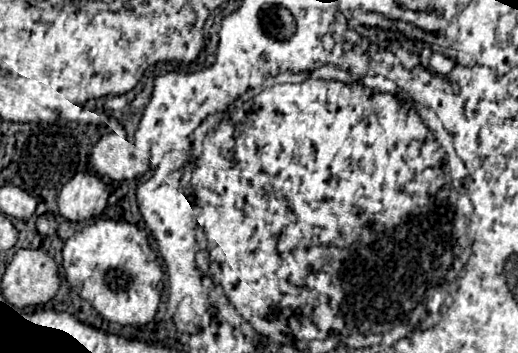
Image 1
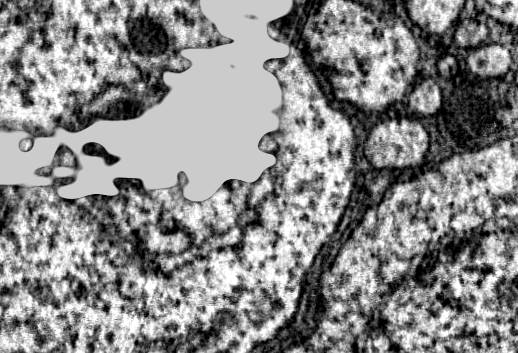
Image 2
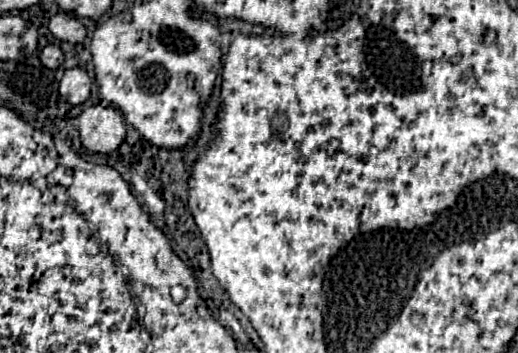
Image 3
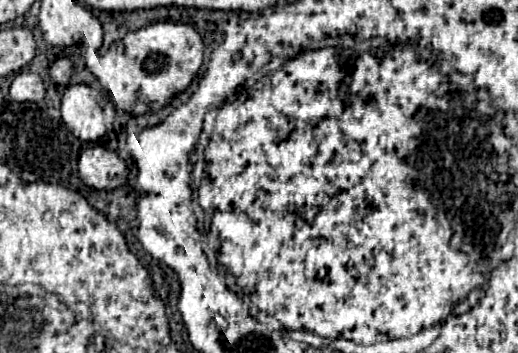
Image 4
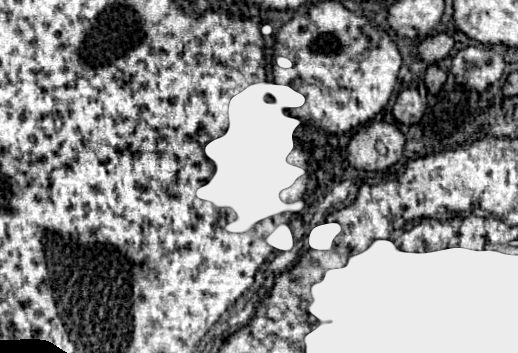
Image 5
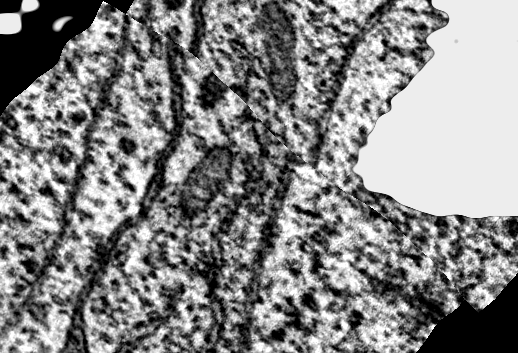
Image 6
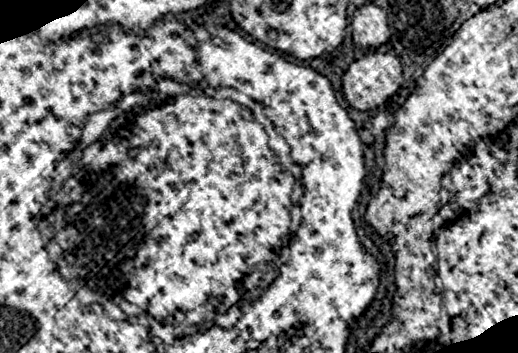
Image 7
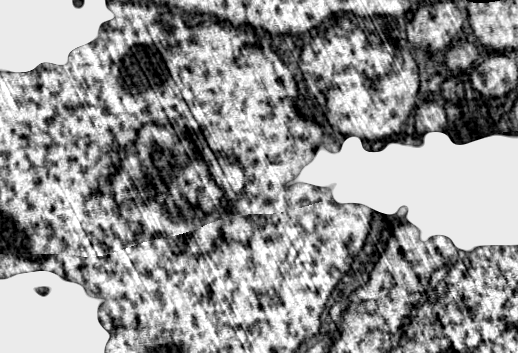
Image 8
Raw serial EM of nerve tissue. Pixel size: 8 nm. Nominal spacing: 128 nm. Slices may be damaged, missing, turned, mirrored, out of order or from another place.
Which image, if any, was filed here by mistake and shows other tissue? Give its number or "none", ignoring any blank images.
6

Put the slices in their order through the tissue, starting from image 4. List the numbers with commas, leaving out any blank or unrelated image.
4, 1, 7, 2, 8, 5, 3

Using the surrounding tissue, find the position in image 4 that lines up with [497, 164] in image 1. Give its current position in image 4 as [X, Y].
[506, 296]

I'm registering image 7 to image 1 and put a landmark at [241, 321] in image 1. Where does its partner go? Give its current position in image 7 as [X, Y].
[172, 69]

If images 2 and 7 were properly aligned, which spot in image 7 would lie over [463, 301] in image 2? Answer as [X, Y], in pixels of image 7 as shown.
[497, 194]

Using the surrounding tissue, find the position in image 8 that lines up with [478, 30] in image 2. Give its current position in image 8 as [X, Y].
[482, 45]

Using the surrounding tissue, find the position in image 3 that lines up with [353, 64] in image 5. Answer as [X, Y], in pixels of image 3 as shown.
[132, 46]

